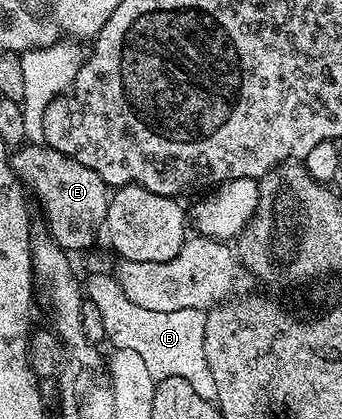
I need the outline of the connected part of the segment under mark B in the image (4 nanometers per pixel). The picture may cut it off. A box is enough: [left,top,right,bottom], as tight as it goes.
[84,274,217,401]

